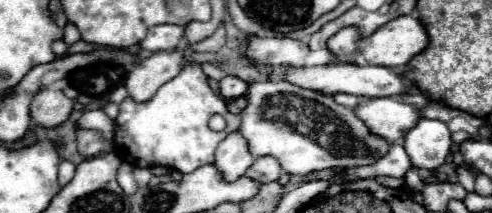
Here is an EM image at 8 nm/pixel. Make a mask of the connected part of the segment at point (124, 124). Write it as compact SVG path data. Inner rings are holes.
M187 64L173 80L163 84L153 100L133 102L125 98L119 106L115 120L115 152L123 162L133 166L165 166L189 174L205 164L213 162L217 144L239 128L239 116L227 112L225 102L213 94L207 76L199 64ZM213 114L221 114L227 120L227 128L213 132L207 122Z

